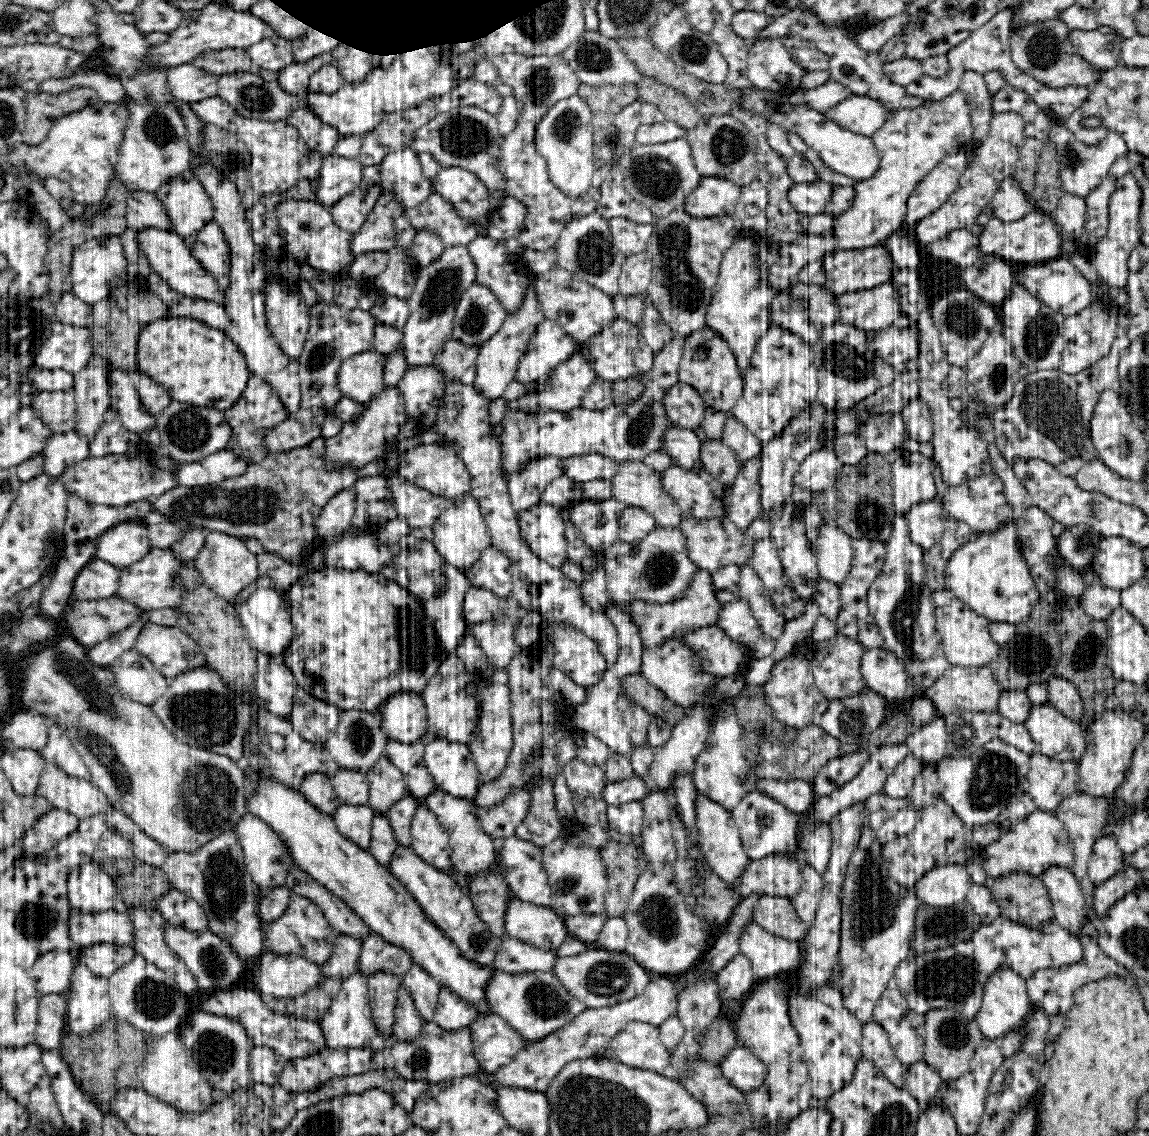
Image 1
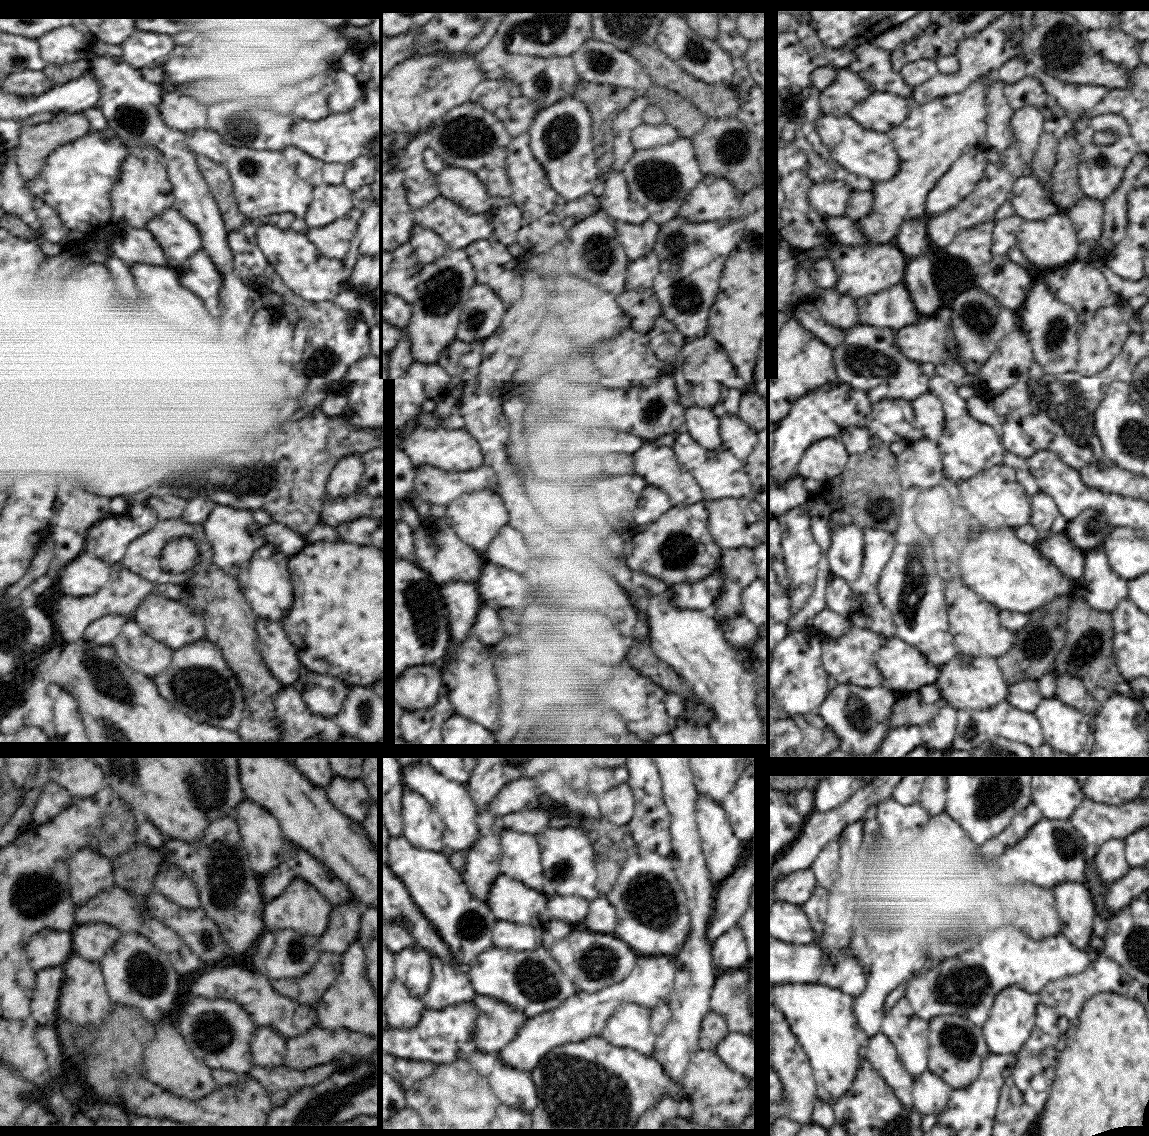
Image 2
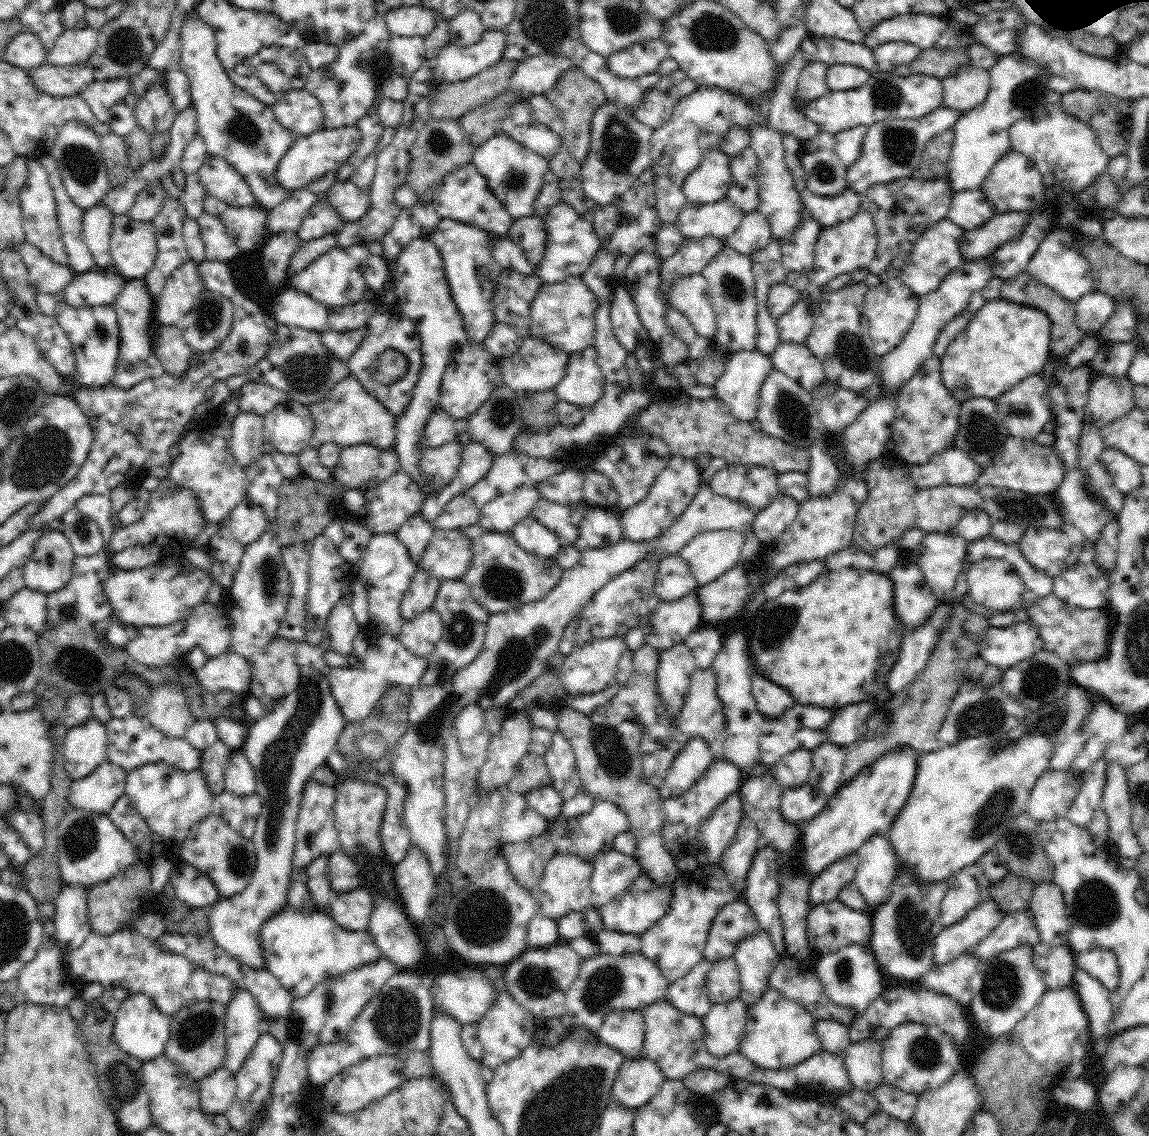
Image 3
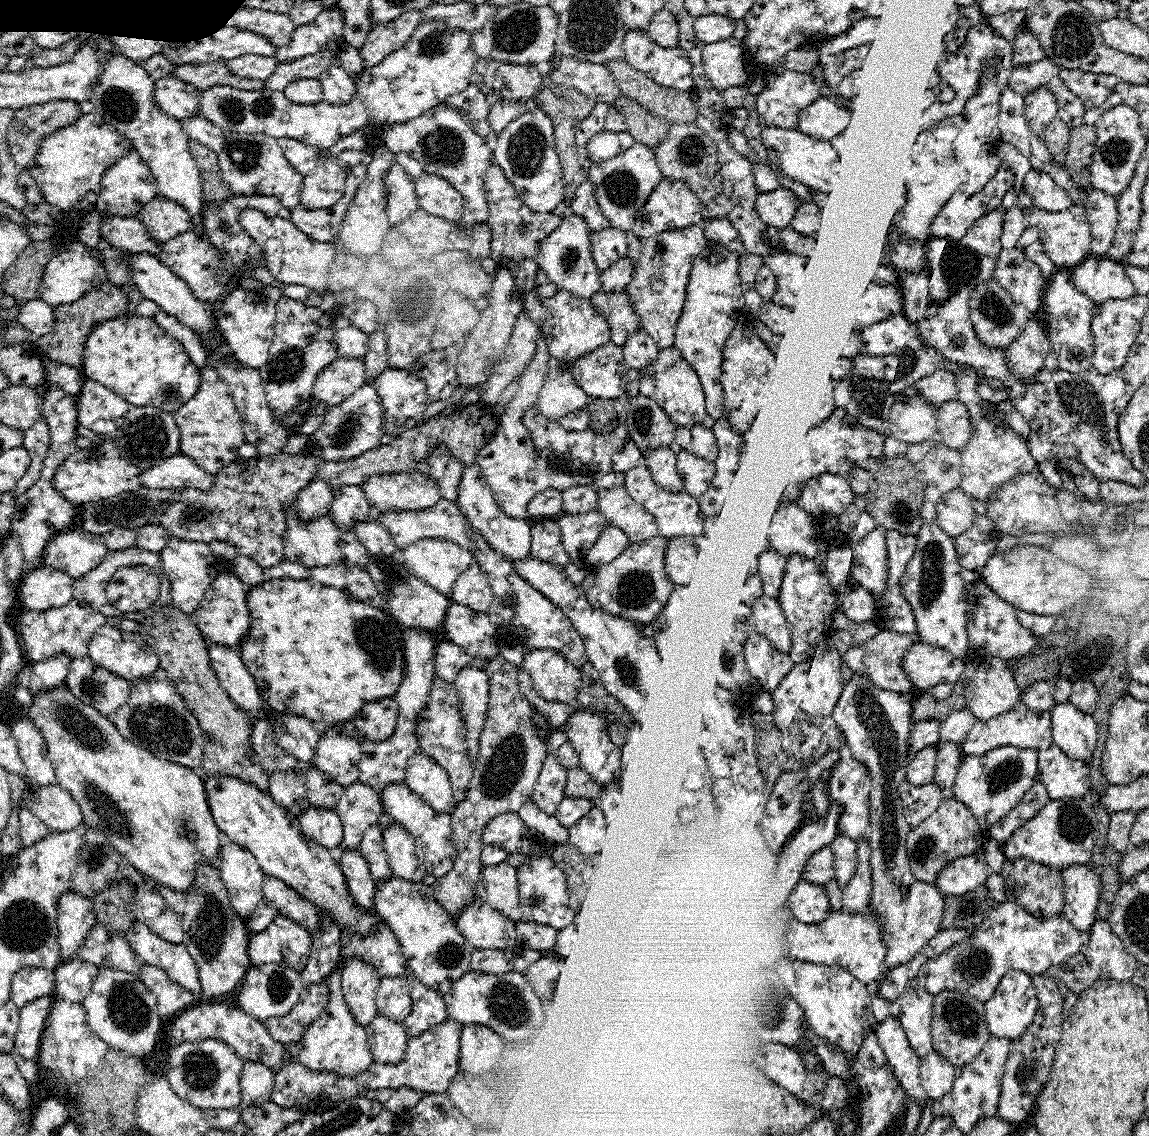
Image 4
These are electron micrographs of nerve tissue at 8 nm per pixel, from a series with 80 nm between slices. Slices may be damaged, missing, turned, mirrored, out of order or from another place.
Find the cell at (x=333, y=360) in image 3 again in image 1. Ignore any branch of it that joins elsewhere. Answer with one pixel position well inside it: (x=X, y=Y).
(x=848, y=371)

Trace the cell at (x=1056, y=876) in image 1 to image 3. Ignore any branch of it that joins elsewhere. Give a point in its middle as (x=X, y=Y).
(x=71, y=927)

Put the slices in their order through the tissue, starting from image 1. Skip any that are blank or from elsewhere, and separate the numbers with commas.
1, 2, 4, 3

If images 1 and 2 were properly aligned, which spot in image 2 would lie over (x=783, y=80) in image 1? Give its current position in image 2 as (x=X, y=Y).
(x=802, y=80)

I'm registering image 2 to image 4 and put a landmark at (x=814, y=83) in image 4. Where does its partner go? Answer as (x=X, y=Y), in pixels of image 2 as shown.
(x=871, y=76)

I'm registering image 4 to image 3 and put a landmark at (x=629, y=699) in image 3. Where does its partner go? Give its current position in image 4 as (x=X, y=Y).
(x=515, y=711)

